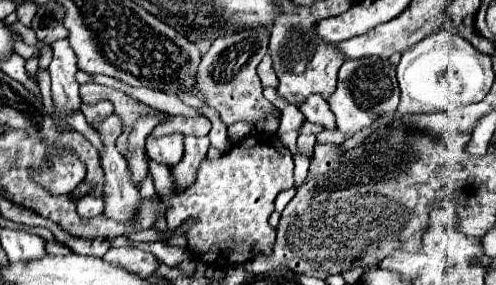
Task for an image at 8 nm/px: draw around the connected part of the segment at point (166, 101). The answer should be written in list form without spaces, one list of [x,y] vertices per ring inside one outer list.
[[[92,74],[92,78],[96,84],[124,91],[138,101],[165,111],[170,115],[182,115],[191,118],[201,114],[198,109],[185,105],[178,96],[169,94],[166,91],[149,89],[149,87],[131,87],[122,81],[101,74]]]

